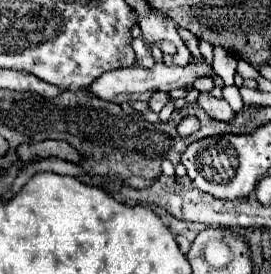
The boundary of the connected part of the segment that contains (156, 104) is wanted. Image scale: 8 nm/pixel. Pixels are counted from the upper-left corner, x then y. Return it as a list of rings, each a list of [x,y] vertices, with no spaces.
[[[154,91],[154,95],[150,97],[150,109],[154,111],[154,113],[158,113],[166,103],[168,103],[168,99],[170,99],[170,93],[162,93],[162,91]]]

